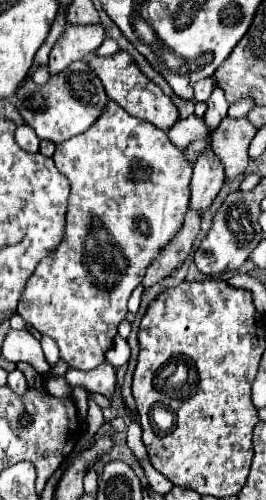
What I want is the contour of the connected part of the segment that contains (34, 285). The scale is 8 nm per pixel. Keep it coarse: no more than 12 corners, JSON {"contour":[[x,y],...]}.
{"contour":[[112,100],[52,158],[66,234],[18,314],[92,370],[192,166]]}

